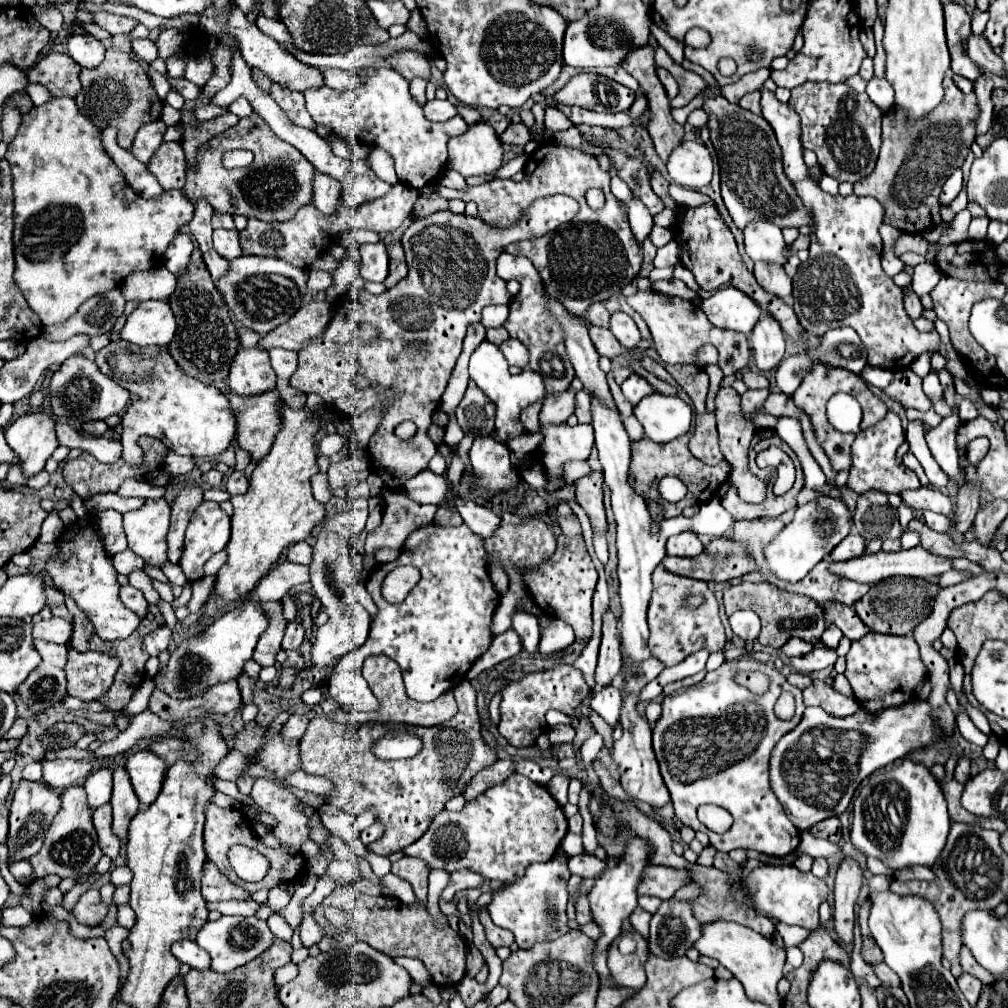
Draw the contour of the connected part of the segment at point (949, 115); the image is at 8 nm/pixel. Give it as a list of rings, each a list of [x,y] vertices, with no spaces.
[[[954,82],[946,84],[942,104],[912,128],[906,126],[902,108],[892,108],[882,120],[882,148],[870,176],[854,184],[856,196],[872,196],[884,206],[884,220],[900,232],[922,234],[942,222],[940,192],[954,168],[962,166],[970,144],[976,138],[974,118],[978,116],[976,96],[960,92]]]

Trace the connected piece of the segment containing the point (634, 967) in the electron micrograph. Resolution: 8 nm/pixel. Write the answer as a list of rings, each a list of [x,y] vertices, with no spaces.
[[[634,928],[624,932],[624,934],[630,934],[636,940],[636,950],[628,956],[622,956],[618,952],[618,946],[616,946],[618,940],[614,940],[614,944],[610,946],[610,952],[608,952],[608,968],[610,968],[610,974],[618,986],[630,986],[630,988],[640,990],[646,984],[644,964],[646,964],[648,954],[650,954],[648,942]]]

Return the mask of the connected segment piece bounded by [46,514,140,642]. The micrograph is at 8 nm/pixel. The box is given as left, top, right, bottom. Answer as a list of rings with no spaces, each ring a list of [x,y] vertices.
[[[94,514],[78,518],[72,528],[66,528],[64,534],[56,540],[56,554],[46,560],[46,574],[52,580],[54,588],[74,598],[76,606],[92,620],[96,634],[102,640],[122,640],[138,628],[140,618],[122,604],[118,572],[112,566],[112,556],[104,548],[104,536],[96,526]]]

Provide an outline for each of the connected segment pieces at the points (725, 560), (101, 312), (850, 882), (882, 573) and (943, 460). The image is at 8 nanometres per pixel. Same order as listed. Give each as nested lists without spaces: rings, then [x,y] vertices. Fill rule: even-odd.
[[[726,538],[712,540],[698,558],[666,556],[666,560],[662,560],[662,566],[672,574],[704,582],[724,582],[740,578],[756,568],[748,558],[744,546]]]
[[[118,288],[98,294],[98,296],[92,296],[64,324],[48,328],[44,332],[44,338],[62,342],[62,340],[72,338],[74,334],[88,334],[88,336],[104,334],[120,318],[124,304],[126,304],[126,300],[122,298]]]
[[[844,858],[836,872],[836,884],[834,884],[834,932],[838,936],[838,942],[852,946],[854,944],[854,904],[858,900],[860,888],[862,888],[864,876],[860,866]]]
[[[916,546],[916,548],[910,548],[910,550],[900,550],[900,552],[894,552],[894,554],[880,550],[876,554],[862,554],[858,558],[846,560],[846,562],[832,562],[830,564],[832,572],[846,576],[850,580],[856,580],[856,582],[866,582],[866,584],[874,584],[874,582],[880,582],[880,580],[892,578],[892,576],[910,576],[910,578],[940,576],[940,574],[948,572],[950,568],[952,568],[952,558],[930,554],[922,546]]]
[[[954,408],[954,414],[950,418],[944,418],[936,428],[932,428],[926,434],[926,442],[934,460],[950,478],[950,482],[954,482],[956,486],[962,486],[964,482],[962,482],[962,474],[958,466],[958,452],[956,452],[958,424],[960,424],[960,418],[958,418],[958,410]]]

